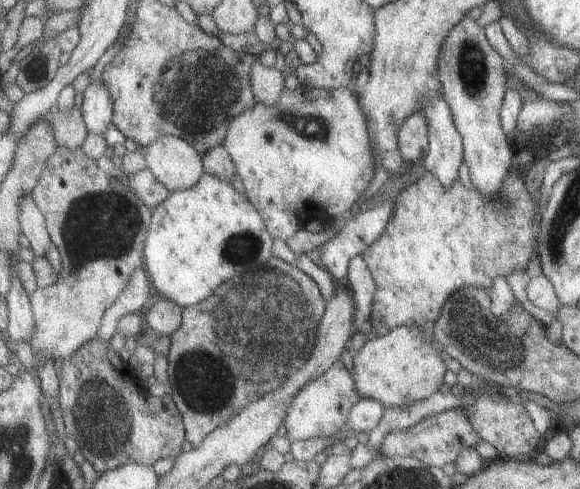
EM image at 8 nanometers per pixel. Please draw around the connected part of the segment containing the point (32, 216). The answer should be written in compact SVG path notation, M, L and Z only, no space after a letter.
M32 195L22 198L20 204L22 215L22 231L30 242L30 247L38 257L44 257L51 248L52 236L50 235L46 216L37 206Z

